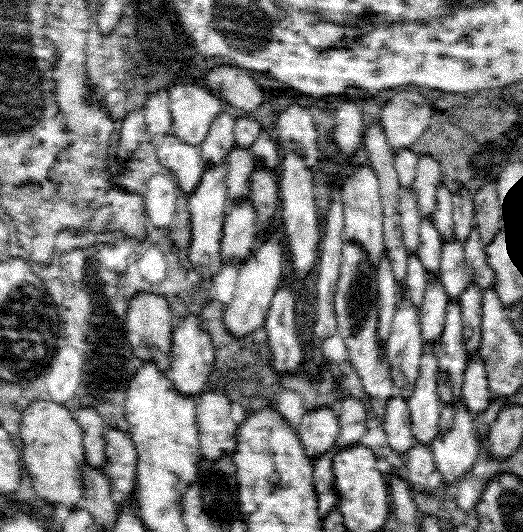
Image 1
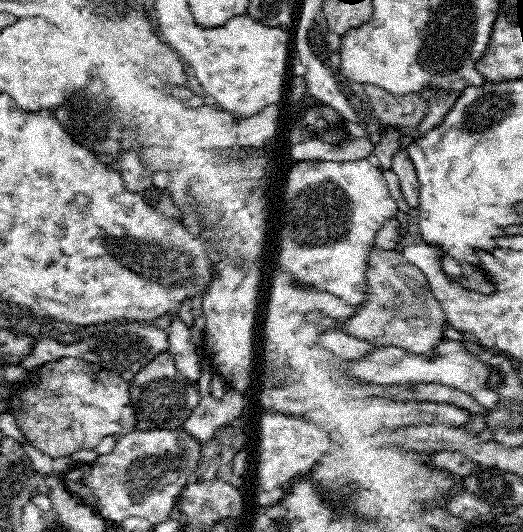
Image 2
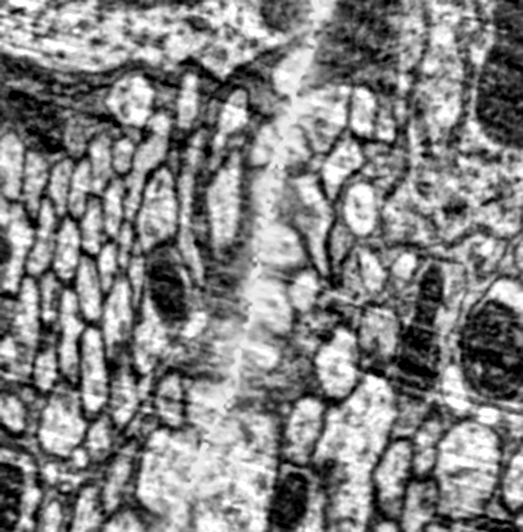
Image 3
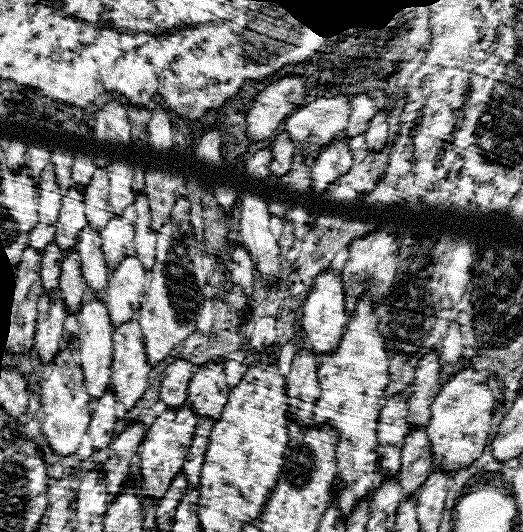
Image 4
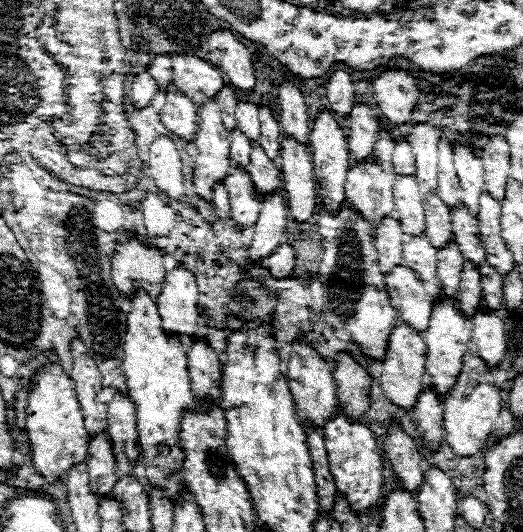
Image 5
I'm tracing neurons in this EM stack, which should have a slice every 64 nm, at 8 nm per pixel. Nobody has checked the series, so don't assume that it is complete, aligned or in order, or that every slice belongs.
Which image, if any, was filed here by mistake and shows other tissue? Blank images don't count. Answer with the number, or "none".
2

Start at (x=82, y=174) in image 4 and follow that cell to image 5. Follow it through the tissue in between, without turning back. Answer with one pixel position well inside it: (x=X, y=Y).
(x=449, y=185)

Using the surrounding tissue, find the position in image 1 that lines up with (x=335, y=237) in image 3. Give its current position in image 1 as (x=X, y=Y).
(x=189, y=216)

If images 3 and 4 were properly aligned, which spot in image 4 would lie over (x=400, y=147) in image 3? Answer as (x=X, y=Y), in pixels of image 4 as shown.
(x=387, y=164)

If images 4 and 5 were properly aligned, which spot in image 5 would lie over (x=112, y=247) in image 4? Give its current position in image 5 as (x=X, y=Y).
(x=425, y=271)

